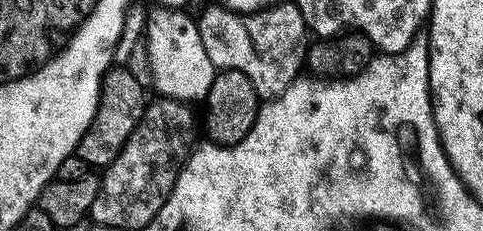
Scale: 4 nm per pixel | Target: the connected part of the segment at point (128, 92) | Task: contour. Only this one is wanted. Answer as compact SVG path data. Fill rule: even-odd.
M109 68L100 80L100 103L90 128L76 146L76 153L89 168L108 166L133 141L138 124L144 115L145 83L134 80L127 68Z

